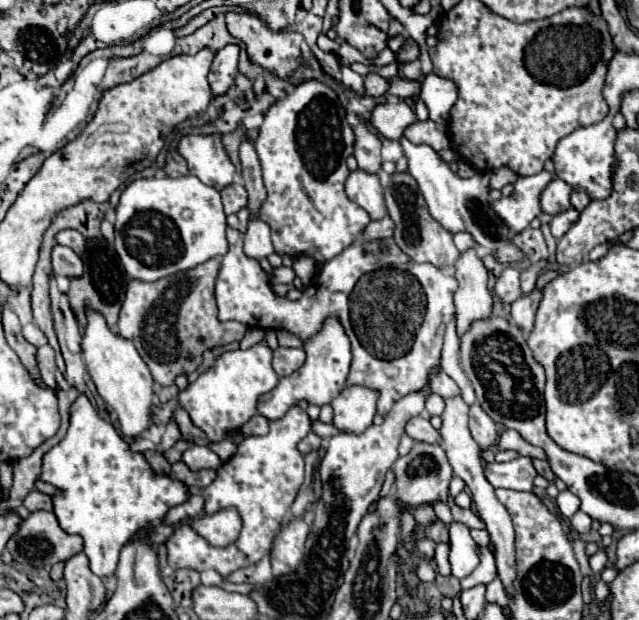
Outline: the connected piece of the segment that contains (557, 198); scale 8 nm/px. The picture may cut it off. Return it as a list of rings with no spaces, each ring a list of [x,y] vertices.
[[[558,177],[552,179],[542,191],[542,211],[546,211],[548,215],[566,211],[570,207],[570,193],[572,187],[568,187],[568,183],[564,183]]]

